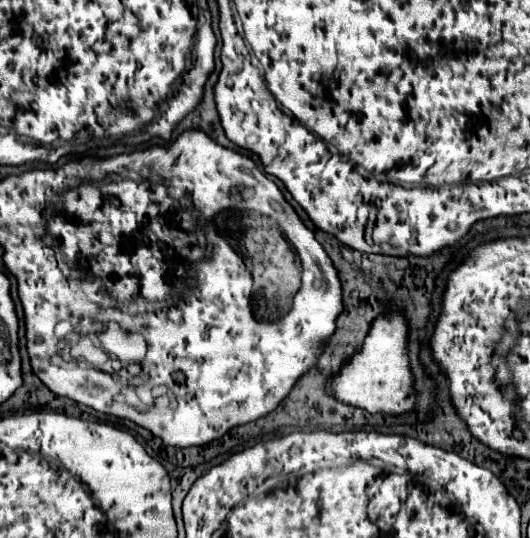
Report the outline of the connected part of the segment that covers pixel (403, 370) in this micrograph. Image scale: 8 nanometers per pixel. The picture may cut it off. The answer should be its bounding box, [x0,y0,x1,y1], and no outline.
[328,306,414,414]

